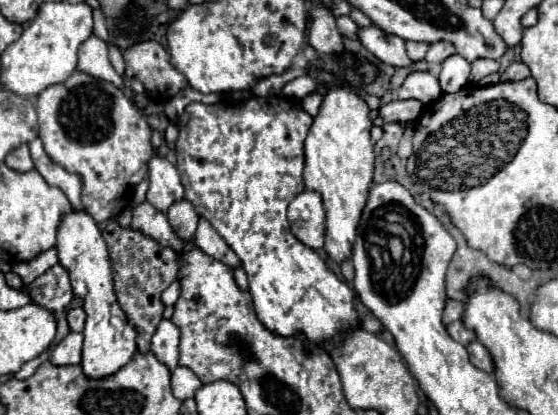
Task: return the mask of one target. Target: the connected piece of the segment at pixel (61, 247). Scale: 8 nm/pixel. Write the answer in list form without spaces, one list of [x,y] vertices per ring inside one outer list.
[[[73,209],[65,213],[61,225],[57,229],[57,253],[59,263],[69,271],[73,293],[83,297],[83,309],[87,313],[85,321],[85,343],[83,343],[83,361],[81,369],[89,379],[111,377],[117,369],[125,367],[133,353],[137,353],[135,345],[135,329],[127,323],[125,313],[117,305],[117,297],[113,291],[113,275],[107,255],[107,245],[101,237],[101,231],[93,217],[89,217],[83,209]]]

